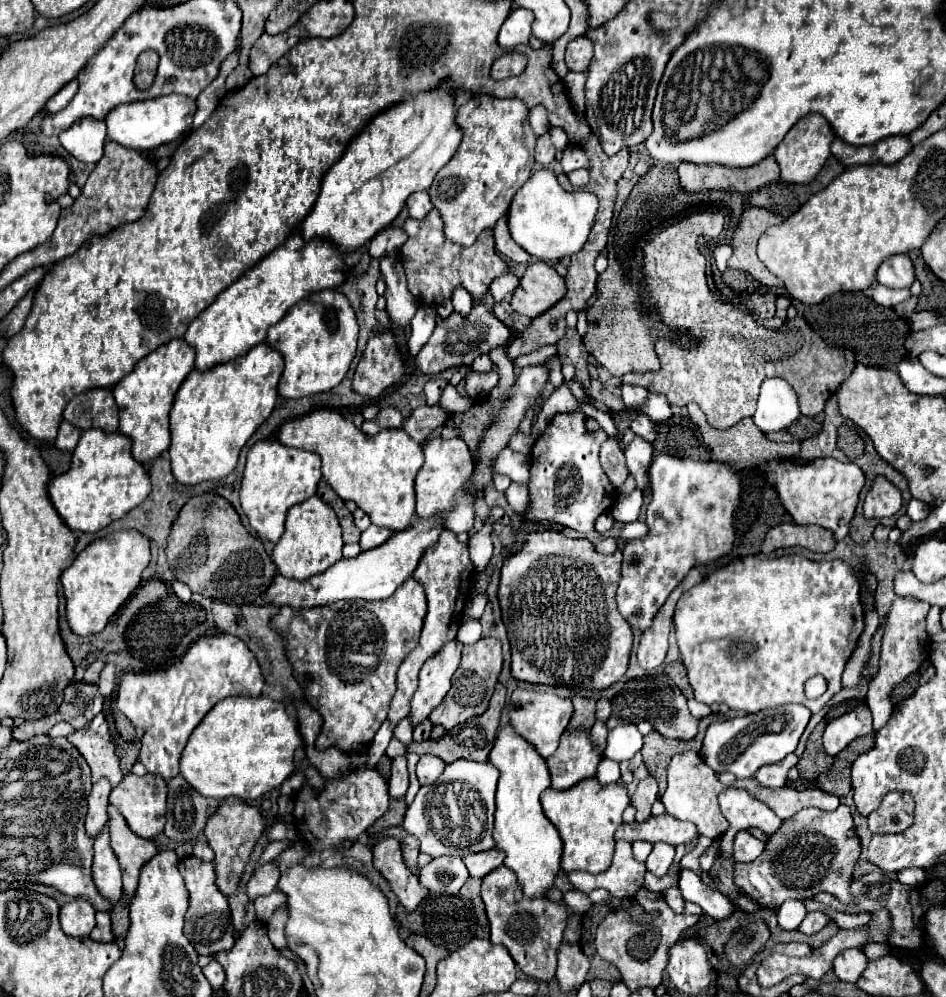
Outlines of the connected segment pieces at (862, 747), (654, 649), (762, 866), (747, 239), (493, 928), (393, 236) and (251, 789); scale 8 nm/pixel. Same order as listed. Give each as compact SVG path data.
M874 733L854 739L844 751L840 751L834 759L832 769L826 775L818 777L818 787L826 793L832 793L836 797L844 797L852 785L850 785L850 767L854 763L854 759L866 751L870 751L874 747Z
M694 567L684 579L682 583L672 591L672 595L666 599L666 603L660 607L660 611L656 613L652 627L648 627L646 631L642 631L642 639L638 645L638 663L644 669L654 669L658 665L664 663L666 651L668 651L668 635L670 635L670 627L672 627L672 615L676 609L676 603L680 599L680 595L698 585L702 581L702 571L700 567Z
M840 805L832 813L814 807L802 809L786 819L766 841L760 859L752 863L734 863L734 883L746 897L768 909L778 909L786 899L812 899L820 891L832 893L846 905L854 903L850 883L854 865L860 857L860 837L850 839L846 835L854 827L848 805Z
M746 207L730 241L730 247L734 253L728 259L728 267L750 273L762 285L768 285L768 287L780 285L780 279L772 275L756 255L758 239L764 235L768 227L778 223L782 223L782 217L770 211L764 211L760 207Z
M498 867L482 879L482 899L490 921L491 943L504 945L522 973L538 981L550 981L556 973L556 949L562 941L568 917L582 915L592 907L590 899L576 889L562 893L562 903L554 903L548 897L528 899L522 895L520 883L508 867Z
M386 227L382 229L372 241L370 241L370 255L380 259L384 255L396 255L400 247L406 243L406 233L398 227Z
M228 697L220 701L190 735L188 745L180 759L180 773L184 779L206 797L226 799L240 797L244 801L258 799L268 791L280 787L296 771L296 749L304 745L298 733L298 721L292 719L282 701L272 701L268 697Z

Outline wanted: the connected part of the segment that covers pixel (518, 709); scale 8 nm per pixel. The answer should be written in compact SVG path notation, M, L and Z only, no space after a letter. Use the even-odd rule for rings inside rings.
M516 689L512 693L512 707L514 711L510 711L510 725L526 739L530 741L538 753L548 759L552 755L552 751L556 751L558 747L558 739L564 733L564 729L570 723L572 717L572 699L570 697L558 697L552 693L538 693L538 695L524 695L520 693L520 689Z

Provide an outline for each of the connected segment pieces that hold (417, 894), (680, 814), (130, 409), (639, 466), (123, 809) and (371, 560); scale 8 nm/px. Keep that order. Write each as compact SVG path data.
M382 839L378 845L374 845L374 867L390 881L392 891L396 893L398 901L408 909L414 911L418 903L426 897L426 889L420 885L418 875L414 875L404 859L398 839Z
M688 751L688 753L674 755L670 759L670 763L668 763L668 787L666 787L664 795L660 797L660 801L666 807L668 815L694 823L698 829L698 835L718 839L728 827L724 815L720 813L718 799L716 799L722 789L724 789L724 785L720 783L718 775L704 763L704 759L698 753Z
M172 339L164 347L158 347L140 363L136 369L126 375L112 391L114 401L118 405L120 427L118 431L132 441L132 457L138 463L150 463L158 455L168 451L170 445L170 429L168 415L174 403L174 395L188 373L194 369L194 349L186 345L184 339Z
M636 437L628 449L624 451L626 461L628 461L628 471L636 479L636 485L640 491L646 489L648 485L648 467L652 463L652 445L646 443L644 439Z
M130 773L122 779L118 787L112 789L110 803L124 815L128 827L136 835L144 839L154 839L158 833L162 833L166 823L166 781L160 775L152 775L152 773L144 777Z
M420 519L416 521L416 525L394 533L384 545L368 551L360 551L360 555L352 559L340 559L328 571L314 575L310 579L296 581L296 579L276 575L270 589L266 591L266 597L270 603L278 607L290 605L296 609L322 607L328 603L336 603L340 599L366 599L366 601L388 599L404 583L404 579L412 577L426 547L436 543L442 531L444 525L440 523L440 519Z

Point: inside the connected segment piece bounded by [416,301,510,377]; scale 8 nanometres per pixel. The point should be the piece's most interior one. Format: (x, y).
(458, 340)

